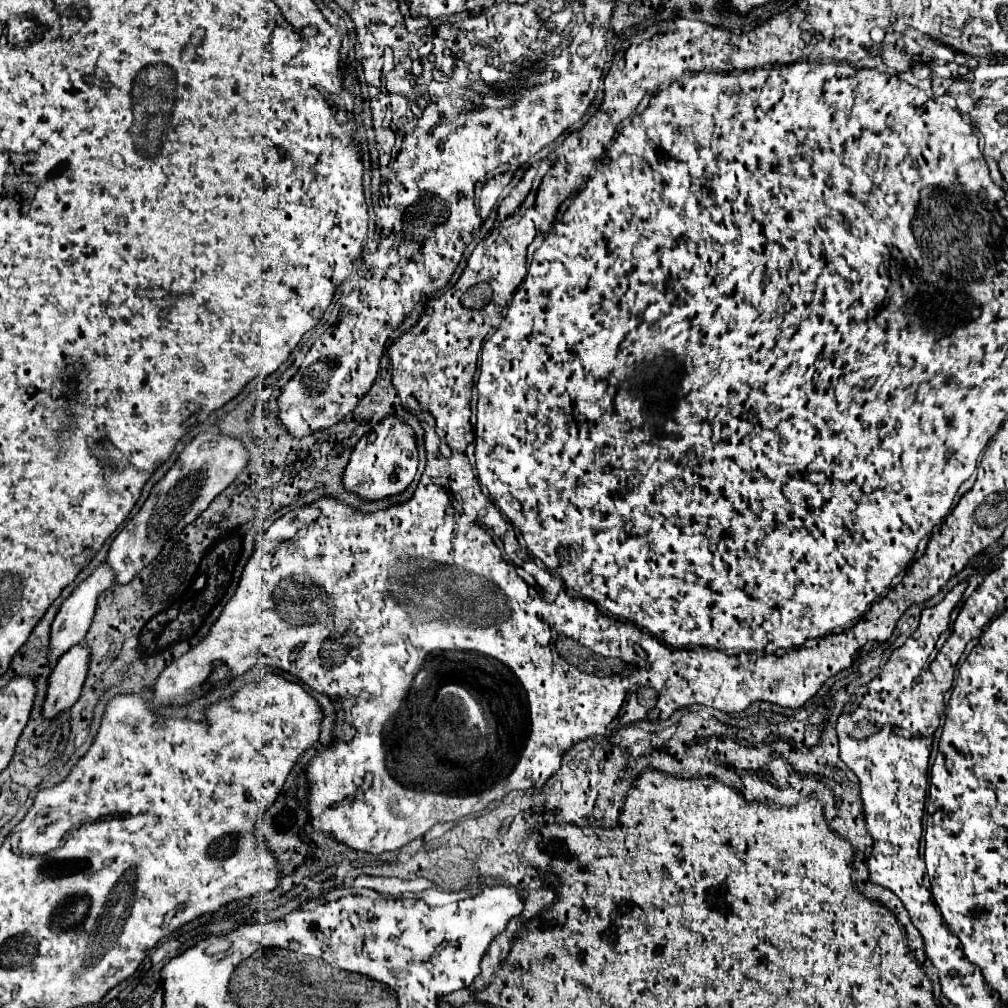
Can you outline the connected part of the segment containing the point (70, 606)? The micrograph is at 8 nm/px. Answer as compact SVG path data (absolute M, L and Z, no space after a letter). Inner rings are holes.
M100 564L94 574L90 578L86 578L72 594L70 598L62 604L60 612L56 614L54 622L52 622L52 630L50 630L50 646L48 646L48 662L50 662L50 668L56 664L56 660L66 654L74 644L80 644L86 636L86 630L90 628L92 624L92 616L94 616L94 608L96 608L96 600L98 596L108 590L110 586L114 584L114 576L110 572L110 568L106 564Z

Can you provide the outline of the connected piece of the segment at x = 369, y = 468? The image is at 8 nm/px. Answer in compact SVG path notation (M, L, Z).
M388 416L386 420L382 420L372 430L372 434L374 434L372 438L366 434L352 450L350 462L342 476L342 486L344 490L356 494L358 498L382 500L396 496L410 486L418 468L418 448L414 440L414 430L396 416L394 418Z

